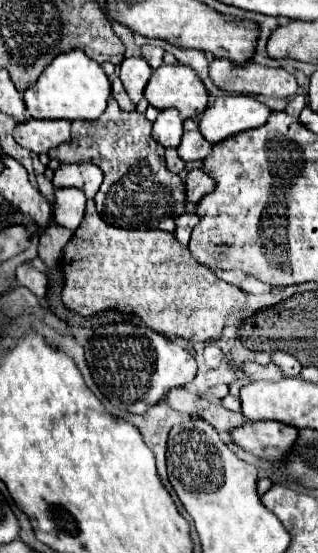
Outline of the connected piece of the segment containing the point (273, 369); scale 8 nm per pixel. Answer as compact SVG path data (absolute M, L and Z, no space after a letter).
M246 362L245 364L241 364L239 368L255 380L277 381L283 378L280 369L273 363L260 365L256 362Z

